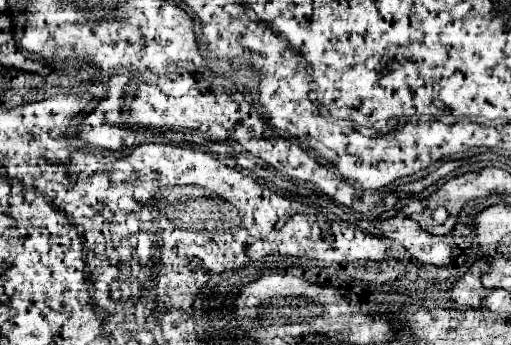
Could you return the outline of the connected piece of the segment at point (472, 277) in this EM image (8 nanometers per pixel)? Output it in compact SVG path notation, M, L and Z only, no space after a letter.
M476 260L476 264L472 266L472 270L460 278L446 294L450 296L450 300L454 300L454 304L458 308L480 308L482 300L488 296L488 288L484 288L482 284L482 276L490 270L490 264L486 260Z

